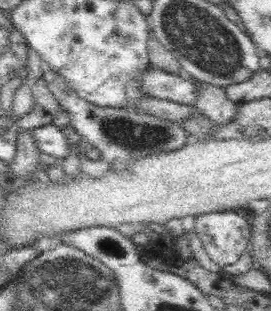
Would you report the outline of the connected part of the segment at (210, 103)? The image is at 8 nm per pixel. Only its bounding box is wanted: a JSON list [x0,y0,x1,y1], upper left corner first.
[180,71,236,125]

